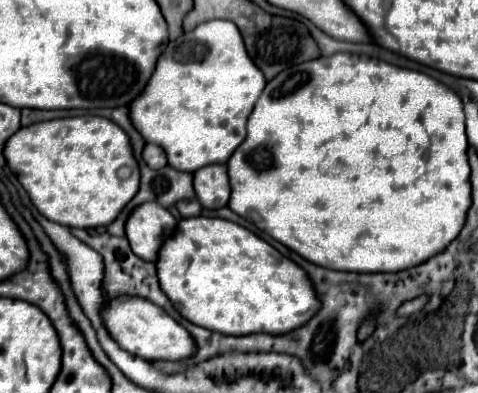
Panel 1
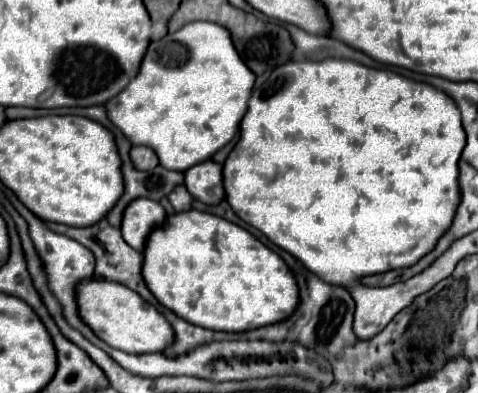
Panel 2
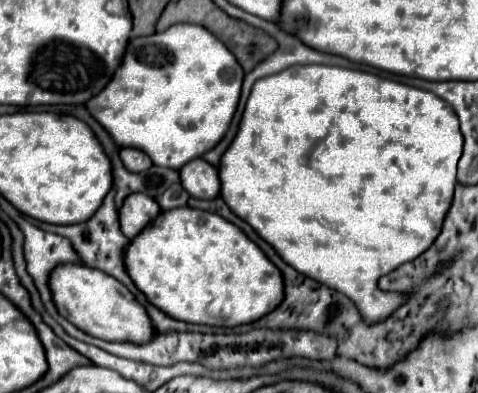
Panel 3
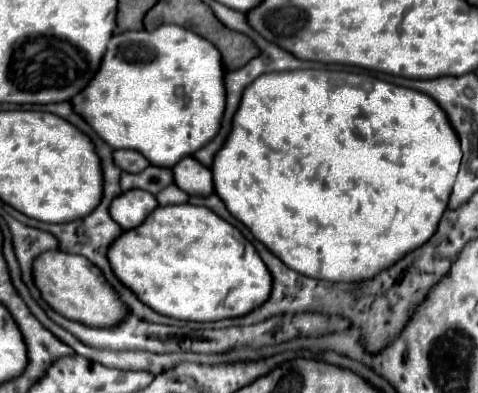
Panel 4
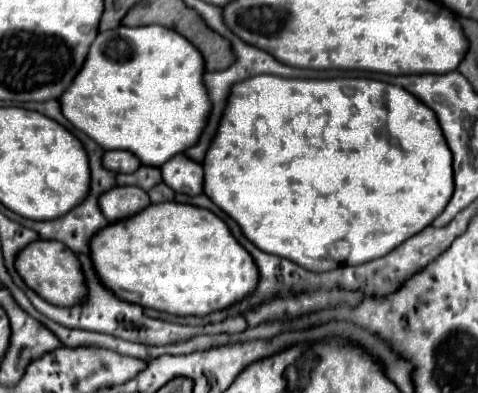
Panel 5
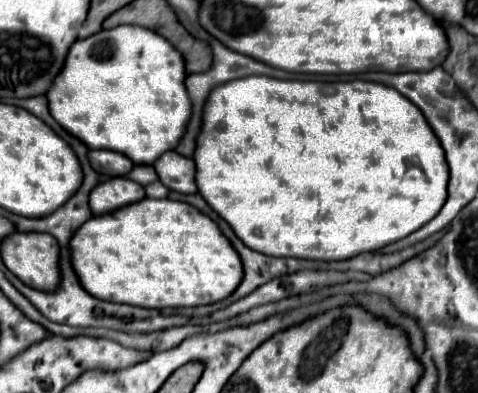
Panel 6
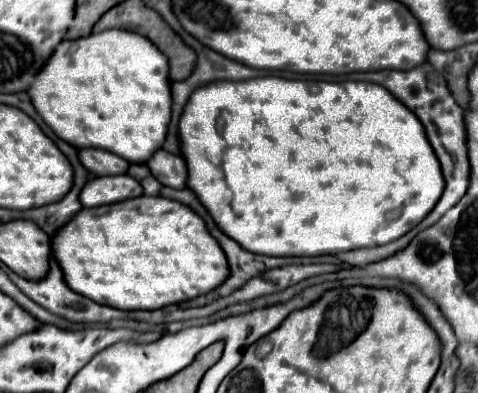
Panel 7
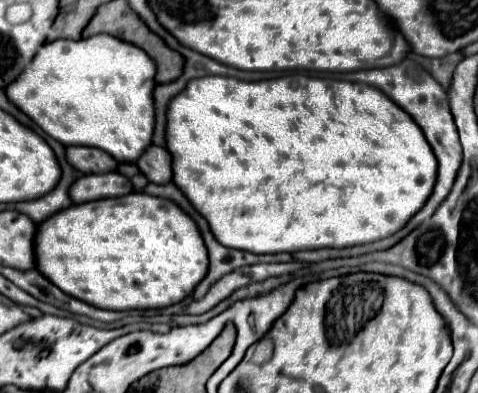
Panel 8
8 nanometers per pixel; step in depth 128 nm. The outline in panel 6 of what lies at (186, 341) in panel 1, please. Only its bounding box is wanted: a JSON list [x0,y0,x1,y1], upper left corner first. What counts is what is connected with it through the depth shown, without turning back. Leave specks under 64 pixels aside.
[2,232,60,292]

